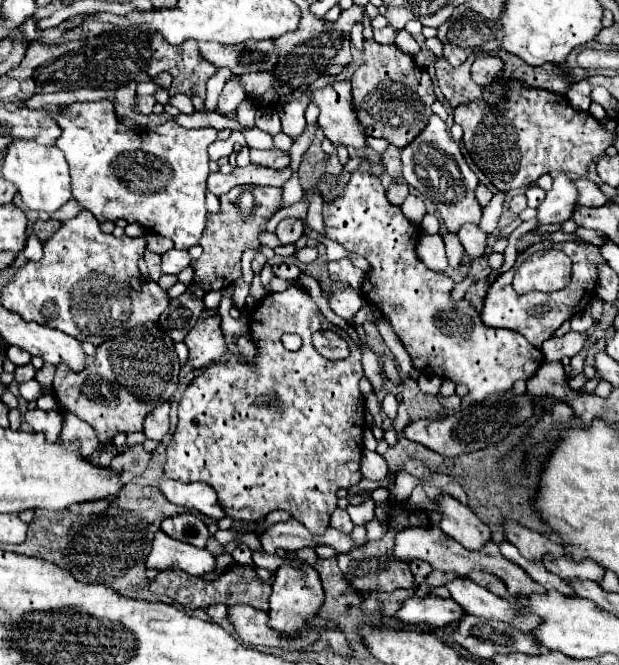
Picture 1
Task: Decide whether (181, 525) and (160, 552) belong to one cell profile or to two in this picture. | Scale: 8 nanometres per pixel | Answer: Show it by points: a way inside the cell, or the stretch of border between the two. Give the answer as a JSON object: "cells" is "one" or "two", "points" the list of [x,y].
{"cells":"two","points":[[160,530],[173,539],[190,543],[195,547],[205,548]]}

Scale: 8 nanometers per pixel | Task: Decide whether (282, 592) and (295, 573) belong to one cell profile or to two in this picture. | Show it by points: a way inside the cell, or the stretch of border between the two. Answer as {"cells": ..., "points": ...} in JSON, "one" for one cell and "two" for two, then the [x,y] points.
{"cells":"one","points":[[284,593]]}

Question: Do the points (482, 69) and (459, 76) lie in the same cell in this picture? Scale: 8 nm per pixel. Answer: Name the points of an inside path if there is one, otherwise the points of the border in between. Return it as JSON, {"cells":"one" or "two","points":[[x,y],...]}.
{"cells":"two","points":[[479,54],[471,67],[471,79],[477,85],[480,85],[484,90],[488,90],[488,88],[492,88],[495,86]]}

